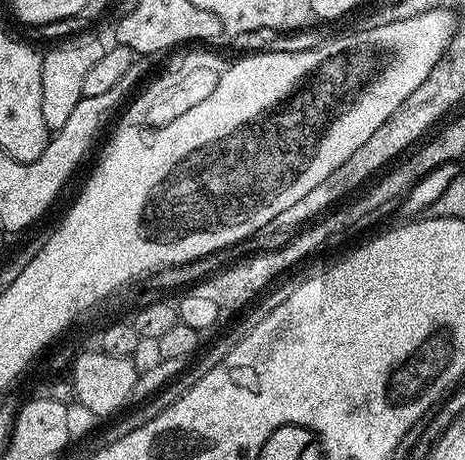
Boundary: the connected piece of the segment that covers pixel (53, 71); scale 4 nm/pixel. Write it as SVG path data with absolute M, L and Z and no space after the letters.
M84 29L65 39L58 40L48 51L42 52L41 61L41 117L45 117L48 132L60 131L69 121L73 109L77 109L77 101L84 97L83 84L89 69L103 56L105 43L95 35L90 35L90 30Z

